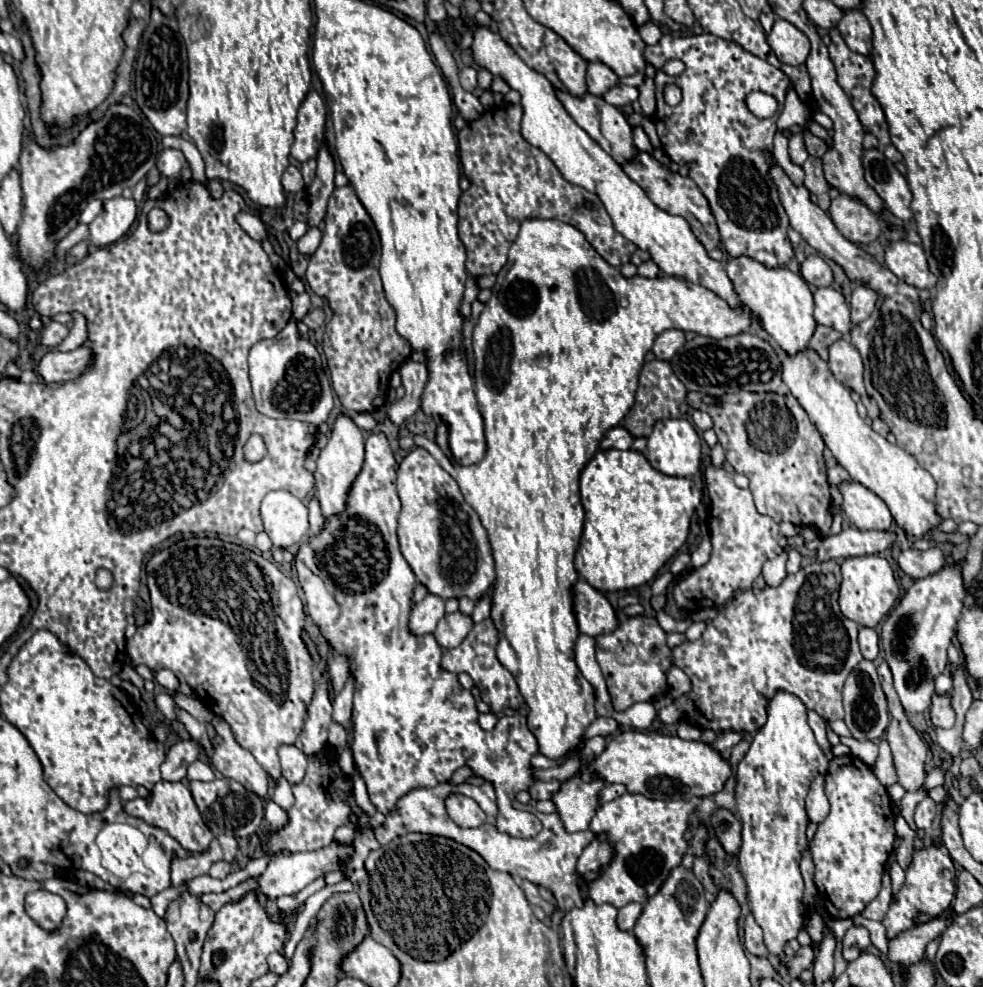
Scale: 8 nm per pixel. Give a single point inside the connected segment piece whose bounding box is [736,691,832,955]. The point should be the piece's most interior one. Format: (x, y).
(772, 779)

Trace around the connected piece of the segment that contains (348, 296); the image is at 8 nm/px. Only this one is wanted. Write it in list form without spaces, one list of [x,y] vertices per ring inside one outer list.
[[[346,185],[340,189],[334,189],[334,209],[330,213],[332,221],[338,227],[338,235],[322,235],[322,243],[316,249],[316,253],[310,257],[308,269],[305,272],[305,280],[312,287],[312,291],[324,299],[328,299],[334,315],[326,325],[324,331],[324,353],[328,359],[328,369],[332,375],[332,387],[338,393],[342,405],[350,411],[374,411],[386,403],[388,395],[388,381],[392,371],[396,371],[410,355],[412,347],[410,343],[398,335],[396,331],[396,313],[392,305],[384,297],[382,281],[378,275],[378,263],[380,263],[380,239],[378,231],[366,213],[364,205],[360,203],[356,191]]]

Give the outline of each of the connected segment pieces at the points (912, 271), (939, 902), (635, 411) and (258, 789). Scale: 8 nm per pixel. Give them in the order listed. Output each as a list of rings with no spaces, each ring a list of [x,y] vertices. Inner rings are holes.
[[[898,241],[886,247],[888,269],[908,285],[916,289],[932,289],[936,285],[936,275],[930,273],[924,249],[910,241]]]
[[[932,845],[932,847],[924,847],[922,851],[914,851],[912,867],[906,871],[906,883],[904,883],[902,891],[898,893],[896,901],[890,905],[888,915],[882,921],[888,931],[888,937],[892,939],[892,937],[896,937],[896,933],[912,929],[914,917],[918,915],[918,911],[924,911],[930,917],[938,917],[940,913],[948,911],[954,901],[954,893],[956,893],[954,883],[956,883],[954,863],[950,859],[950,853],[944,847]]]
[[[648,361],[642,367],[640,373],[640,385],[636,391],[636,403],[632,405],[630,413],[622,419],[622,427],[628,429],[628,433],[636,439],[636,437],[648,437],[654,429],[654,423],[660,419],[678,419],[680,417],[680,405],[686,399],[686,387],[684,383],[676,377],[676,373],[672,371],[672,365],[668,361]]]
[[[224,723],[224,731],[222,731],[222,741],[214,749],[212,765],[224,777],[242,783],[246,789],[254,791],[262,799],[266,797],[268,773],[264,773],[262,765],[254,759],[252,753],[248,753],[246,749],[242,749],[236,743],[234,733],[230,731],[230,727],[226,727],[226,723]]]

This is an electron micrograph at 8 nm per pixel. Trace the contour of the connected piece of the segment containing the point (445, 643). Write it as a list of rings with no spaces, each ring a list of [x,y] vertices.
[[[460,611],[456,613],[446,613],[440,621],[438,627],[434,631],[436,641],[444,647],[444,649],[452,649],[456,645],[460,645],[464,641],[464,637],[470,633],[474,621],[470,615],[464,615]]]

